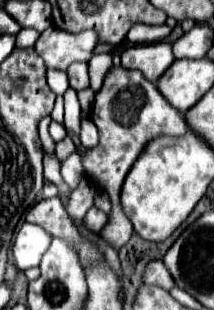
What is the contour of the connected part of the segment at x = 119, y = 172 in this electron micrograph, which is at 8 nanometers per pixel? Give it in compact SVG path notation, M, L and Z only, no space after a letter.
M113 66L105 76L103 88L97 92L97 106L93 104L89 118L97 124L99 130L99 144L87 148L83 154L83 168L89 178L107 192L111 200L111 212L105 228L101 230L103 240L107 240L115 250L121 250L131 234L133 226L125 220L125 214L119 204L119 192L127 172L131 170L133 162L145 150L145 146L159 138L159 136L183 136L187 132L187 122L179 110L175 110L157 90L153 82L143 78L137 70L127 70L121 66Z

